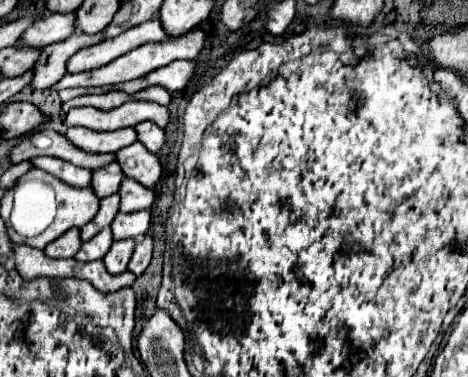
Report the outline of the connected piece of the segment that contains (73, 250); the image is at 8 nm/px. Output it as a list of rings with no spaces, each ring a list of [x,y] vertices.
[[[67,230],[61,238],[53,240],[43,252],[49,258],[73,258],[77,254],[81,246],[81,238],[79,238],[79,230]]]

